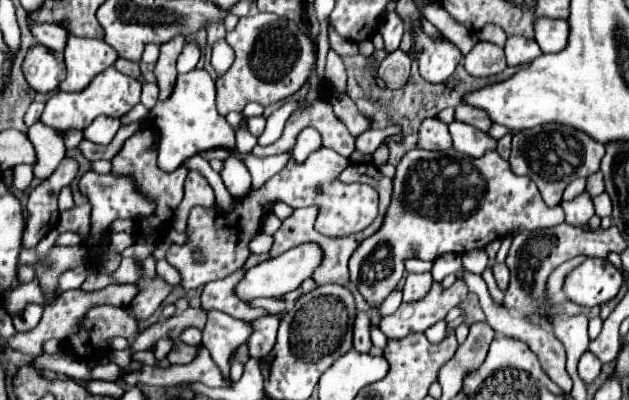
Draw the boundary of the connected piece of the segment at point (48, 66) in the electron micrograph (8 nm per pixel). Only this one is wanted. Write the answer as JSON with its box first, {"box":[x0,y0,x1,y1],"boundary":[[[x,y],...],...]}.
{"box":[23,44,65,92],"boundary":[[[35,44],[25,60],[23,74],[35,92],[53,92],[65,80],[65,58],[41,44]]]}

